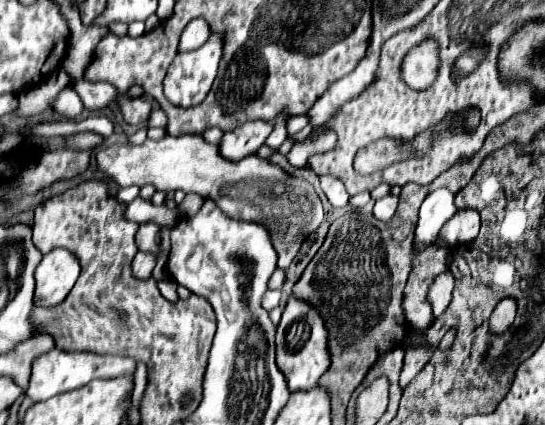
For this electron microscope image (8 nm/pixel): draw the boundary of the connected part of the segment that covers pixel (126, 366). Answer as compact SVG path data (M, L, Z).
M50 350L42 356L38 356L32 364L32 378L30 378L30 388L28 396L38 402L38 400L48 400L54 394L66 392L66 390L80 388L88 384L94 378L122 378L122 376L134 376L136 372L136 362L132 358L122 358L122 356L100 356L100 354L90 354L90 352L64 352L64 350Z

